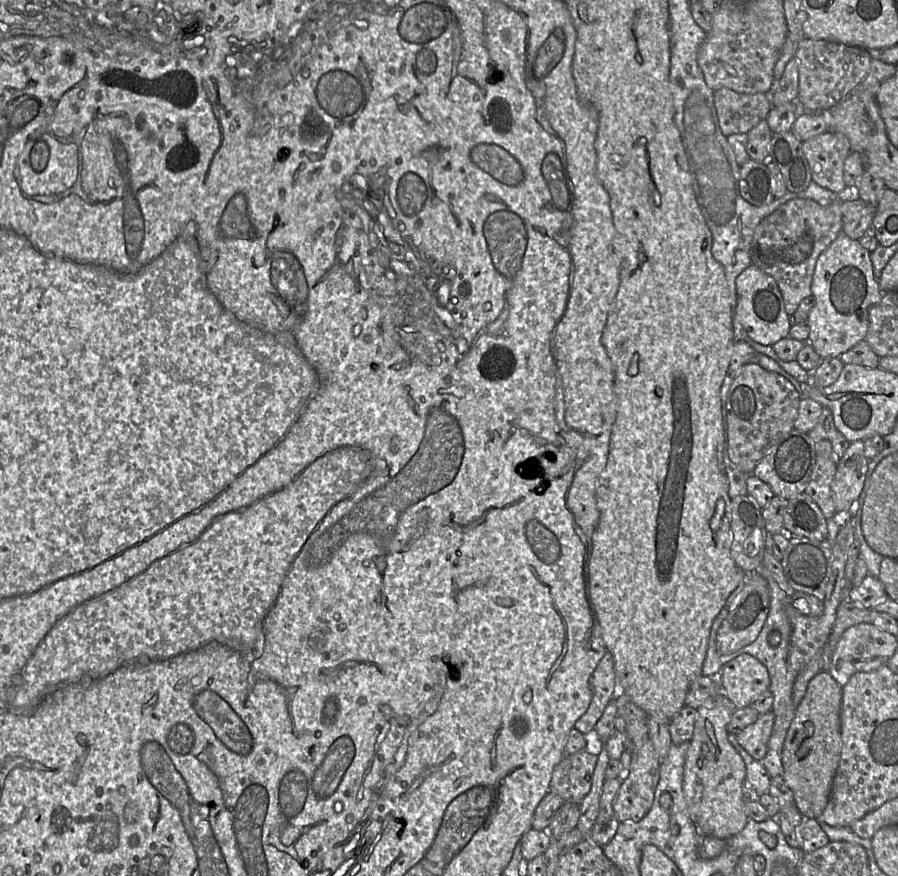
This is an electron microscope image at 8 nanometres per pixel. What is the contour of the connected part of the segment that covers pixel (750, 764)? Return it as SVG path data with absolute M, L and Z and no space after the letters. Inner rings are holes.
M728 734L728 740L742 757L746 766L744 789L747 792L747 800L759 800L764 794L768 794L771 778L762 762L755 760L737 741L736 735Z

